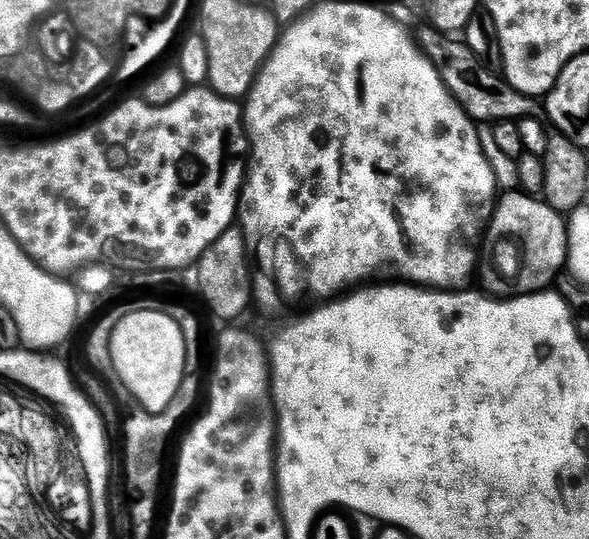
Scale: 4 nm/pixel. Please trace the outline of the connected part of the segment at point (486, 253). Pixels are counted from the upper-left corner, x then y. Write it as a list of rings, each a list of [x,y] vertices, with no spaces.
[[[508,190],[499,197],[496,212],[488,225],[486,239],[482,245],[482,263],[479,275],[484,275],[485,293],[497,298],[531,296],[533,292],[542,292],[553,287],[556,275],[565,271],[568,263],[568,225],[561,213],[555,212],[543,199],[523,196],[523,191]]]

